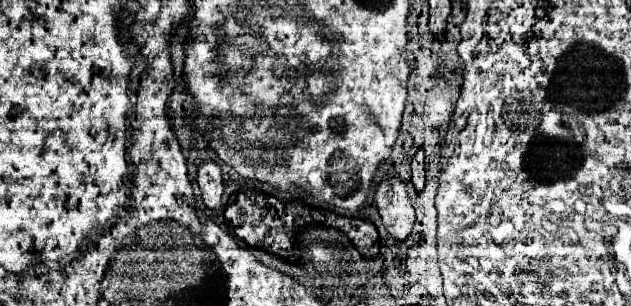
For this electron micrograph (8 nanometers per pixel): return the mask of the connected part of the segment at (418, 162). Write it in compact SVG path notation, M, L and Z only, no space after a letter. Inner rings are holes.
M422 147L412 157L412 183L418 191L422 191L424 183L426 183L426 179L424 179L424 149Z

